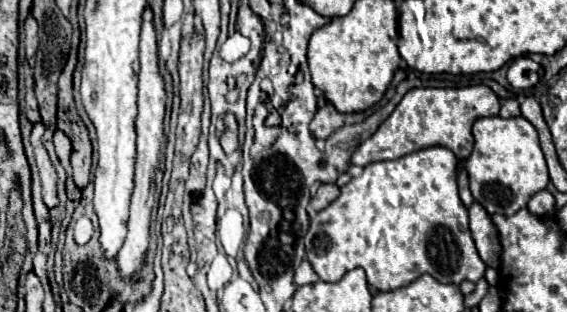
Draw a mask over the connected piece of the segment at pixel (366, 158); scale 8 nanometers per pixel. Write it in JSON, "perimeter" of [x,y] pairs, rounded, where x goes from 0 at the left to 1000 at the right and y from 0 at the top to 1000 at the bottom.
{"perimeter":[[[834,272],[813,285],[767,285],[767,279],[725,285],[697,343],[697,356],[686,369],[686,381],[672,394],[668,413],[626,478],[616,522],[644,535],[658,516],[700,510],[746,471],[778,465],[806,497],[806,554],[811,554],[817,516],[831,497],[834,478],[834,433],[831,433],[834,388],[841,375],[877,369],[880,349],[884,349],[880,311],[859,272]]]}

